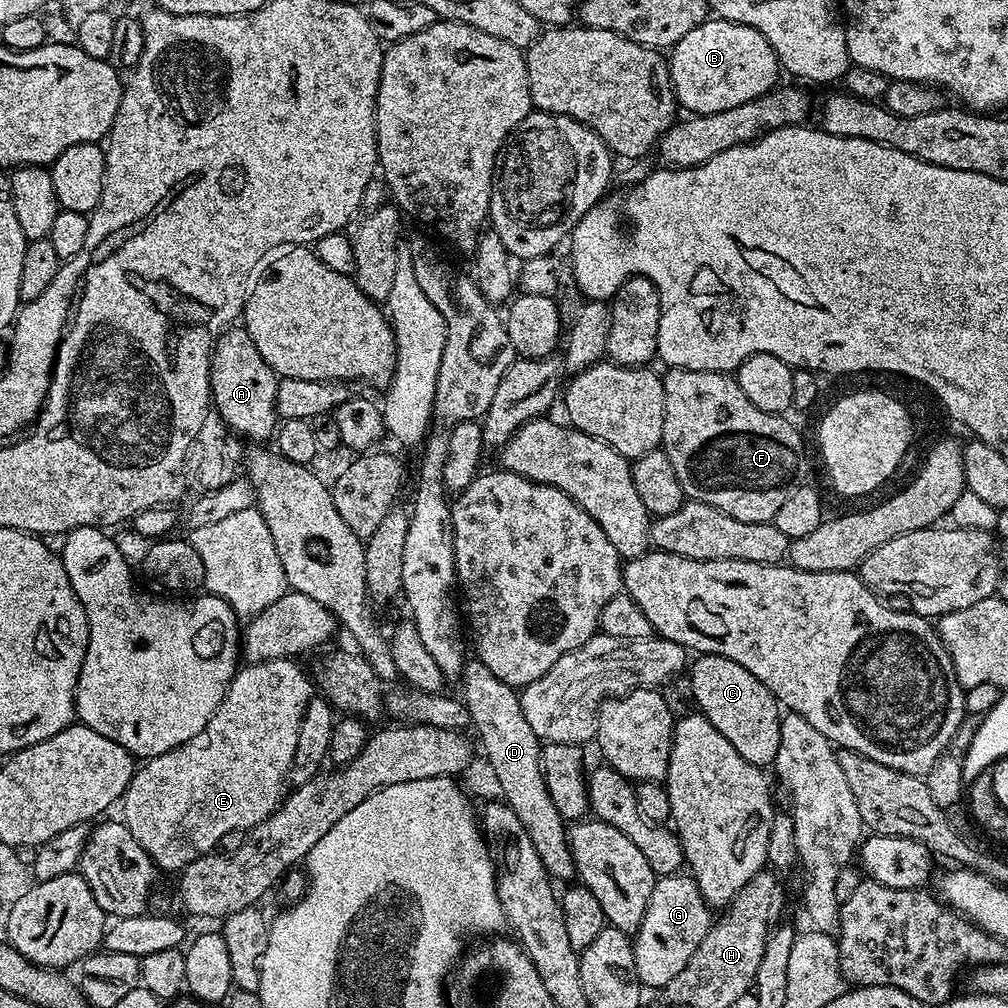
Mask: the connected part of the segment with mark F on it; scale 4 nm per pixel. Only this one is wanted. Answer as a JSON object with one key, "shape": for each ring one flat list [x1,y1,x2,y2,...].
{"shape":[[668,368,663,373,662,379,664,381,664,401,666,402,664,421,662,422,662,451,666,454,666,458,670,458,670,462,674,466,674,474,678,474,678,482,682,482,685,497,688,500,706,502,710,506,722,510,722,514,730,514,730,518,738,518,738,522,767,524,775,521,778,510,782,510,782,502,786,502,786,498,790,498,794,489,801,487,807,481,804,479,808,476,808,456,804,453,804,440,800,437,799,430,790,421,784,420,788,418,783,415,775,416,766,410,758,410,758,406,754,406,754,402,750,402,750,398,746,398,746,394,742,394,742,386,738,386,735,375,726,372]]}

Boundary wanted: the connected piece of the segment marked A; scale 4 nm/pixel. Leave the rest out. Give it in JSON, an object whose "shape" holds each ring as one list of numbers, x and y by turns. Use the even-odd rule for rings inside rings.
{"shape":[[242,326,227,328,216,337,210,366,212,404,222,420,224,428,236,431,248,440,273,439,278,427,276,414,276,386,278,377,274,369,258,354,254,338]]}

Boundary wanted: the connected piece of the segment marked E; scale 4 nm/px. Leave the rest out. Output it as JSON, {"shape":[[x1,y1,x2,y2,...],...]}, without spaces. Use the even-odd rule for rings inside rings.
{"shape":[[292,658,271,660,270,662,260,662,258,664,245,663,230,682,218,710,214,710,210,722,206,722,206,726,197,736,190,738,190,742,186,742,166,754,158,754,145,759,137,767,122,797,122,805,124,804,122,823,130,830,130,834,134,834,134,838,138,838,138,846,142,846,142,850,146,850,146,854,150,854,150,858,156,863,157,869,164,871,165,868,166,871,173,872,173,874,179,873,187,864,194,862,199,856,209,855,219,845,223,836,230,834,230,830,242,830,247,833,255,828,257,824,261,824,275,808,280,807,281,799,286,792,286,781,294,758,294,750,298,746,298,726,302,726,304,711,314,694,313,681,310,676,310,681,308,681,307,674,296,664,299,663]]}

